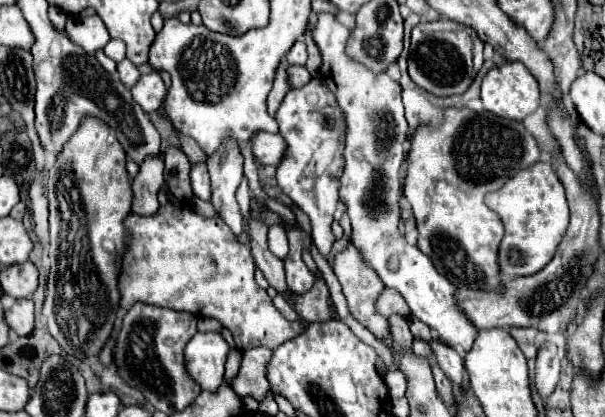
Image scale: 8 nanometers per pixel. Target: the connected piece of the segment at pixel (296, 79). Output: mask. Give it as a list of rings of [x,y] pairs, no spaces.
[[[288,66],[286,72],[288,72],[288,82],[290,82],[292,88],[302,88],[312,78],[304,66]]]

